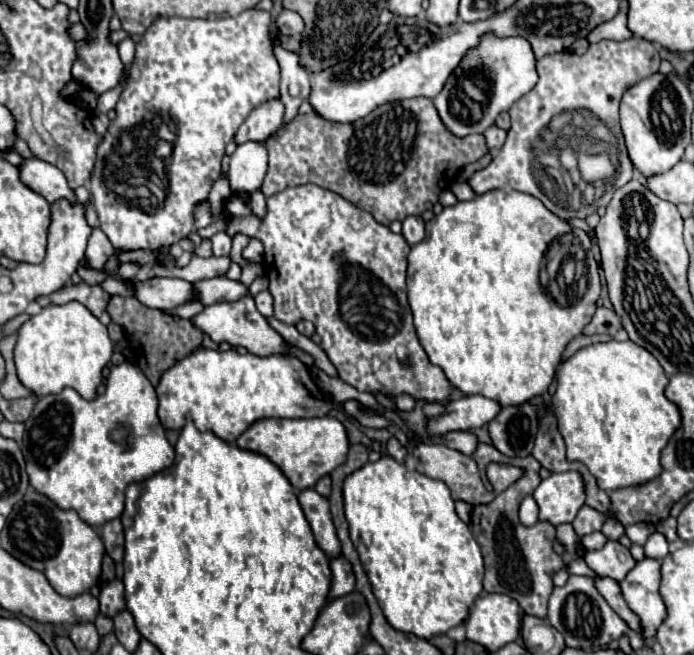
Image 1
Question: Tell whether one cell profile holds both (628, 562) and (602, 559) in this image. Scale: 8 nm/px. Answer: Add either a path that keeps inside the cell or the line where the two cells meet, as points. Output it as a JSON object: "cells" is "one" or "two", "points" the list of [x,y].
{"cells":"one","points":[[618,566],[602,560]]}

